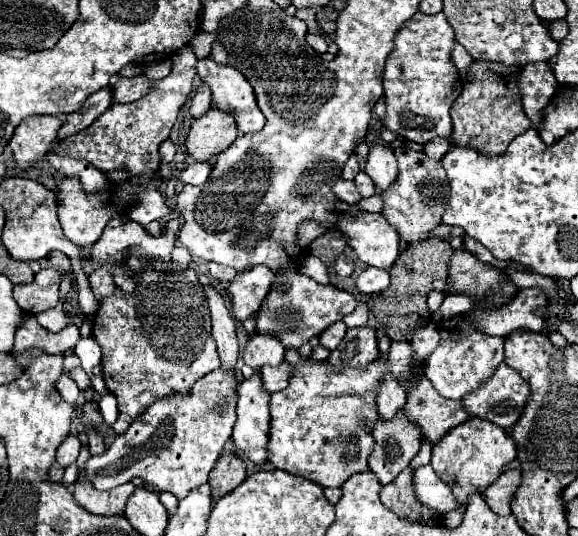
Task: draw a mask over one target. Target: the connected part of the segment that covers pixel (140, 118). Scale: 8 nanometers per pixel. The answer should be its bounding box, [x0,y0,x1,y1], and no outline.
[54,47,196,175]

